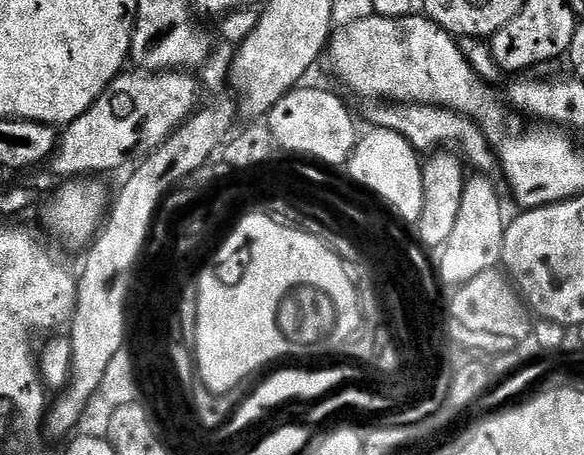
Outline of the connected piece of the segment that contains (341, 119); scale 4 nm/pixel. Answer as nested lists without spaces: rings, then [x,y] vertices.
[[[289,90],[268,115],[268,125],[279,151],[291,150],[307,159],[325,162],[328,166],[341,167],[349,163],[359,131],[354,131],[354,118],[350,110],[334,94],[326,90]]]

